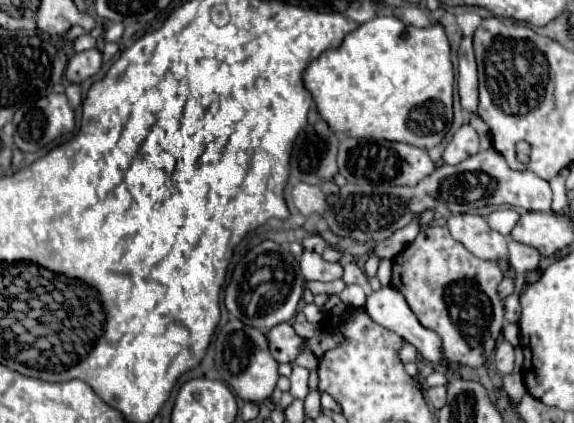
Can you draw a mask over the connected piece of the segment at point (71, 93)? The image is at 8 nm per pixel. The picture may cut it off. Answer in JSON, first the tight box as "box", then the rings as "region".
{"box":[65,84,82,109],"region":[[[70,84],[65,89],[65,94],[73,109],[77,109],[82,104],[82,94],[80,86],[77,84]]]}

